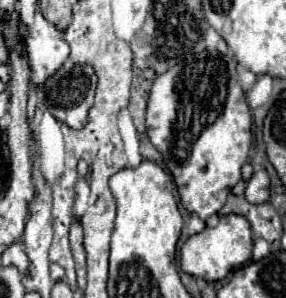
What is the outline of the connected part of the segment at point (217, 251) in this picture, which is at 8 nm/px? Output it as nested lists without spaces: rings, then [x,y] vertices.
[[[225,214],[225,216],[219,216],[217,226],[213,228],[205,226],[205,230],[187,238],[187,242],[181,248],[181,268],[183,272],[195,278],[203,278],[207,282],[221,280],[231,270],[239,268],[251,258],[251,248],[253,248],[253,238],[251,238],[249,222],[239,214]]]

